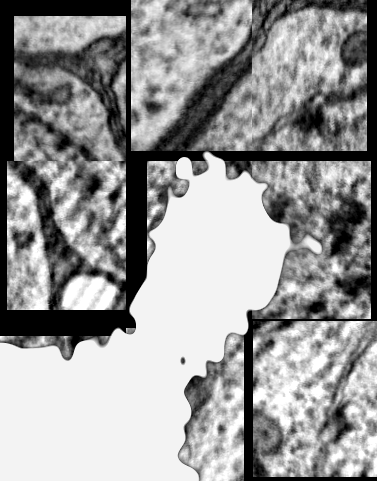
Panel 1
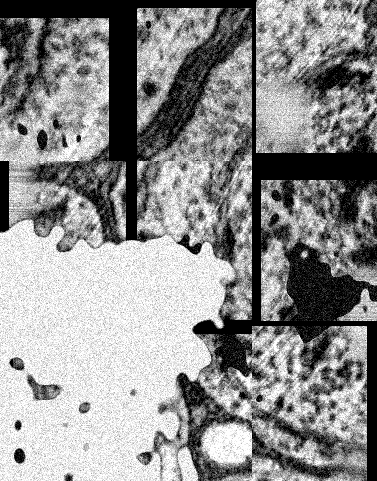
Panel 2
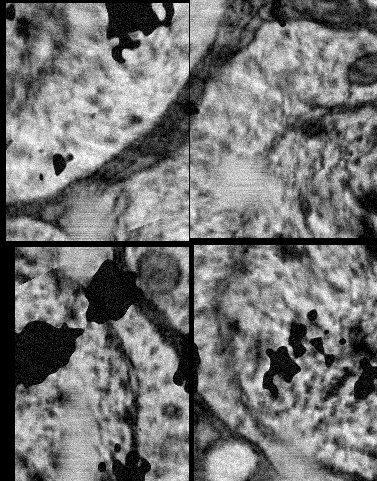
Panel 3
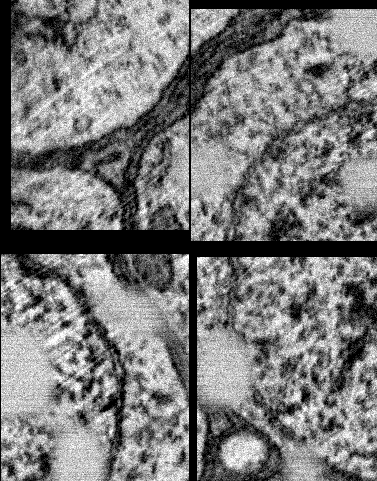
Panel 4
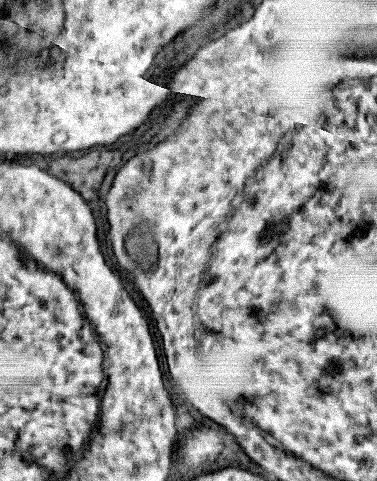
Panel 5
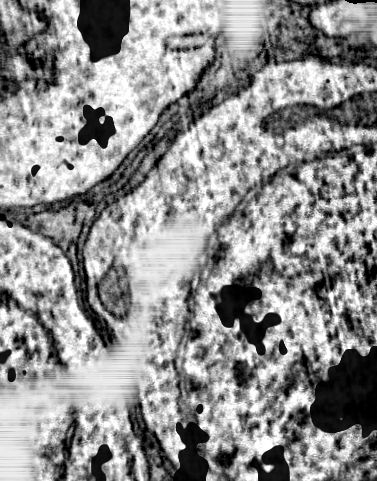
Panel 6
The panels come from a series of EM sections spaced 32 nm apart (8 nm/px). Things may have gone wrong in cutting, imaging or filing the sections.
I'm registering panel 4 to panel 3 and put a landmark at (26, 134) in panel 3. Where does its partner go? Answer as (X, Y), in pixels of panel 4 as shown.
(76, 79)

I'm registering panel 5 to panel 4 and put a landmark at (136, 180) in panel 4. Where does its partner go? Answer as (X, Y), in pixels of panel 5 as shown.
(106, 198)

